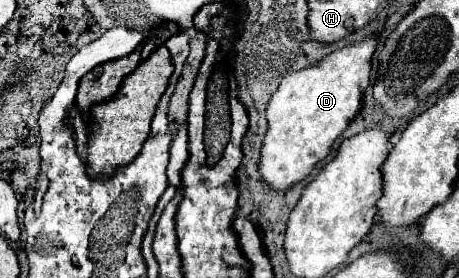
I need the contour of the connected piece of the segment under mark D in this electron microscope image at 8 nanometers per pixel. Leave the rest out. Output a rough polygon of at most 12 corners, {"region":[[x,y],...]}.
{"region":[[376,36],[282,80],[258,172],[286,192],[360,110]]}

